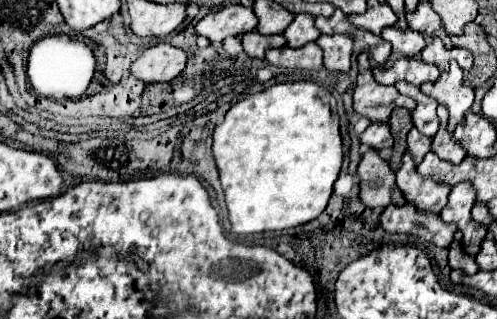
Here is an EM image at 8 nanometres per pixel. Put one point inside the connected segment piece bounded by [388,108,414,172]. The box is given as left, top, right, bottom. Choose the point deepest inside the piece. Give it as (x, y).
(400, 121)

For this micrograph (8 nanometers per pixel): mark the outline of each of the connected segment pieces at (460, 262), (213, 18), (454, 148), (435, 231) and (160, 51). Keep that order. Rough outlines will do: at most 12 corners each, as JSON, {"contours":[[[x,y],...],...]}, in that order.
{"contours":[[[456,232],[450,254],[450,266],[466,274],[476,274],[474,256],[464,252],[462,236]],[[230,4],[206,14],[196,34],[212,44],[256,30],[252,6]],[[438,106],[438,134],[432,152],[442,160],[460,164],[464,148],[452,140],[447,130],[447,108]],[[390,204],[380,222],[386,232],[406,232],[448,246],[454,224],[414,204]],[[170,44],[144,50],[132,74],[170,82],[186,66],[186,52]]]}

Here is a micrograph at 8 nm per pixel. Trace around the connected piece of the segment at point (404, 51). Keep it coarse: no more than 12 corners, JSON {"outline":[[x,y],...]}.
{"outline":[[396,26],[384,28],[382,38],[402,56],[416,56],[426,36]]}

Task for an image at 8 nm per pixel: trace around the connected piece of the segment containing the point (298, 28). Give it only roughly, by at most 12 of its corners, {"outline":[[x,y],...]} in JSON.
{"outline":[[298,14],[284,36],[300,48],[318,40],[320,30],[310,14]]}

